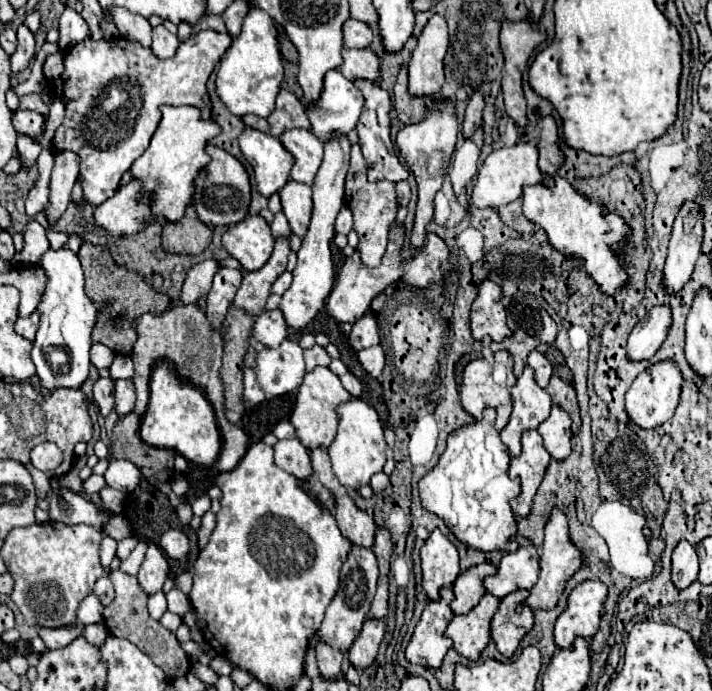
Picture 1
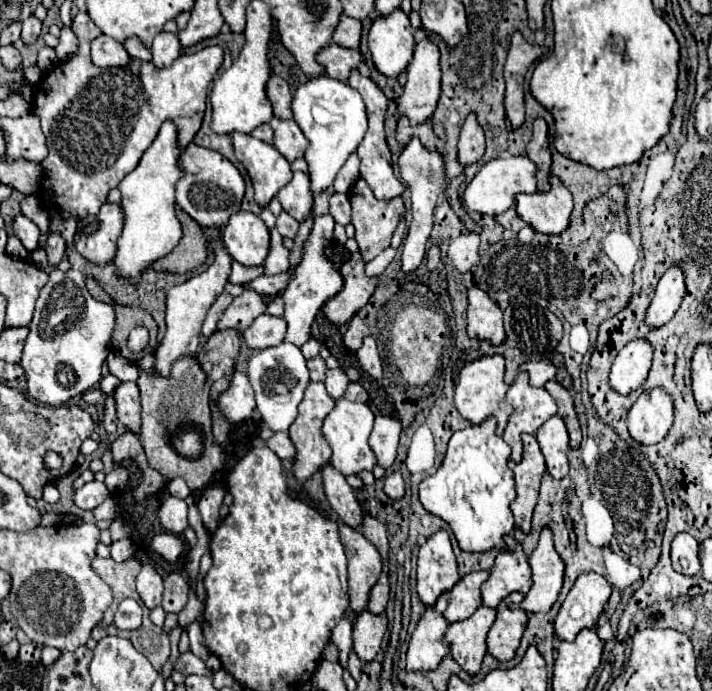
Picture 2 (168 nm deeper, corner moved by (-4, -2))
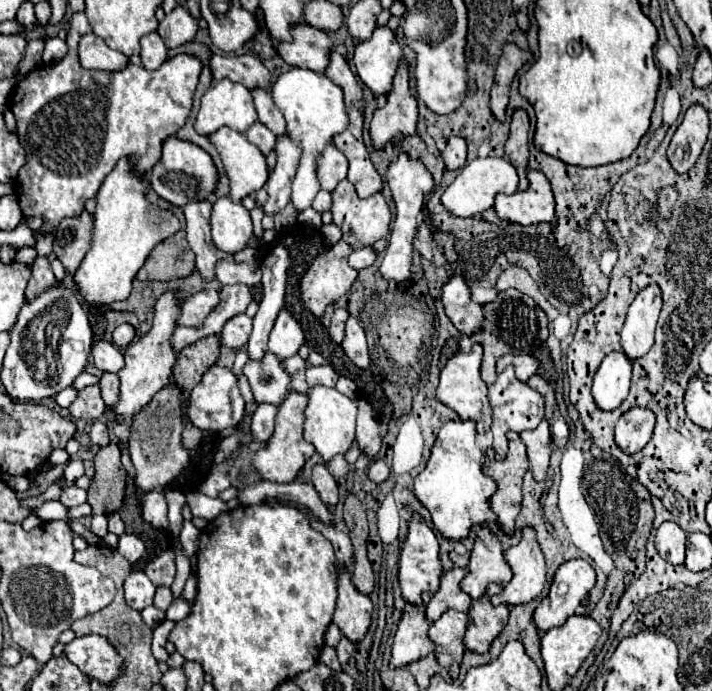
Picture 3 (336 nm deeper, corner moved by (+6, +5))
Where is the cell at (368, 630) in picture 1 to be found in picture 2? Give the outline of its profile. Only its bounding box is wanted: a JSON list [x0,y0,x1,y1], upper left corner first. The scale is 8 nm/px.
[353,612,387,662]

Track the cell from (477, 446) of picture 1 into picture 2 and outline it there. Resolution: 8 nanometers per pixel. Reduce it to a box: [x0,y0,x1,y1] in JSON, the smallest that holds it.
[419,416,517,552]

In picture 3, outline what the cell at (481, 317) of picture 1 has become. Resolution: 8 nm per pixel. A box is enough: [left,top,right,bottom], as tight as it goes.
[441,277,483,335]

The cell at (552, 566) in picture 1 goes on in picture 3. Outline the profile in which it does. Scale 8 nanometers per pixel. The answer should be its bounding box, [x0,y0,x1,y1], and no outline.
[491,527,545,605]

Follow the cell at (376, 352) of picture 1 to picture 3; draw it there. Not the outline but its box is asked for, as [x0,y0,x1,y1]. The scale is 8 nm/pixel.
[341,315,371,369]

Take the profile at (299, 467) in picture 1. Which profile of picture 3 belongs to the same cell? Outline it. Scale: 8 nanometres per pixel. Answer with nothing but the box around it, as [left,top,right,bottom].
[253,403,277,441]

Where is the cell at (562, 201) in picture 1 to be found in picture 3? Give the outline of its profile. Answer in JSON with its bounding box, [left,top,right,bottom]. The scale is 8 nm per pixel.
[495,171,555,225]

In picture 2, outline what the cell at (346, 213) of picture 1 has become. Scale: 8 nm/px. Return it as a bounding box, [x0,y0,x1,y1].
[329,194,351,226]

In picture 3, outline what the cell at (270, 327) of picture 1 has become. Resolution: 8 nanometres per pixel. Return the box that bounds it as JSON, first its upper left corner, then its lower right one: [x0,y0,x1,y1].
[219,313,251,349]

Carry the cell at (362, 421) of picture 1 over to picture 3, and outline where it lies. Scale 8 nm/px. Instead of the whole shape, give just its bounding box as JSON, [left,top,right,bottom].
[303,385,357,461]

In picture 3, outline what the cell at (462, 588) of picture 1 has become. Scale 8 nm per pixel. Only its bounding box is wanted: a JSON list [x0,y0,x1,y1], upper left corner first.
[427,569,471,621]

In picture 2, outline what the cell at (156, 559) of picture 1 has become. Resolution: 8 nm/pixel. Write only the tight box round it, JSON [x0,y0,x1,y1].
[137,562,163,608]

